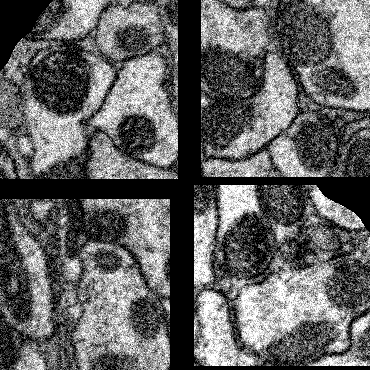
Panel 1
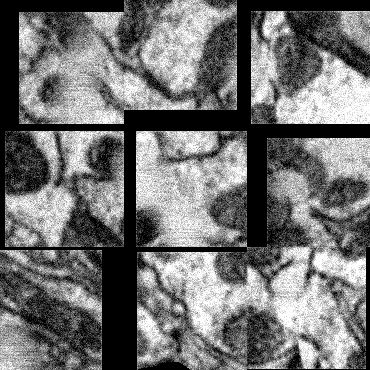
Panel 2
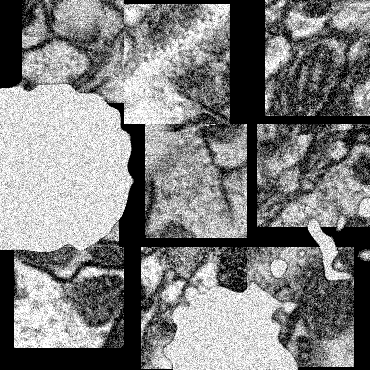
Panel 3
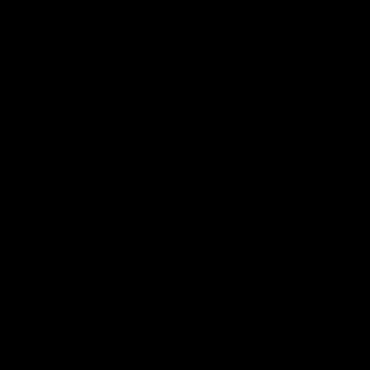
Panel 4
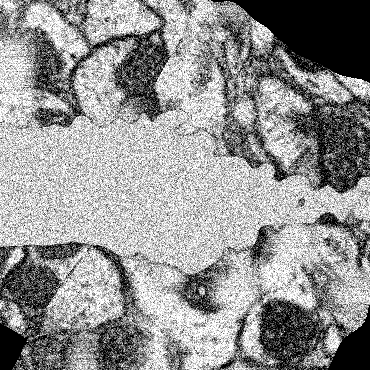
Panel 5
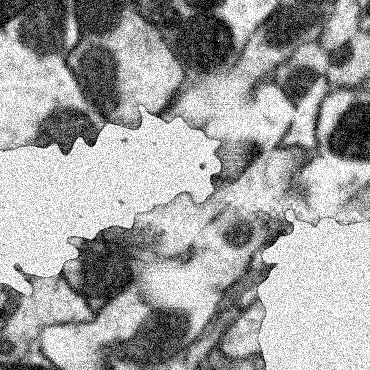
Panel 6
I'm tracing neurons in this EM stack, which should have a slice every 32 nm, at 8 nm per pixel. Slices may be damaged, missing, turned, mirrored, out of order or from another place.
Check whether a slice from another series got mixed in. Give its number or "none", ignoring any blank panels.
none

